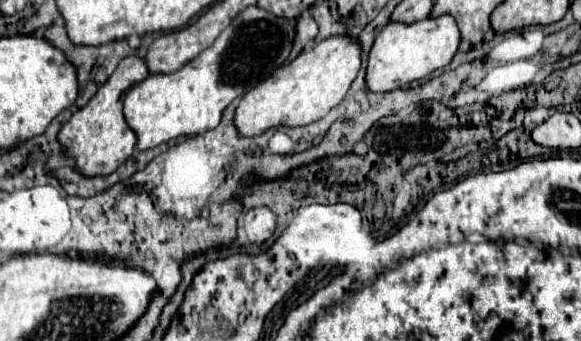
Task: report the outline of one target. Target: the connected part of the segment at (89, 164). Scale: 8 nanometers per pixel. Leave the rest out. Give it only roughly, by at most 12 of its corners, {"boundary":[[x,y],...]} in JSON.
{"boundary":[[123,58],[59,130],[85,178],[113,174],[137,146],[123,94],[149,76]]}

